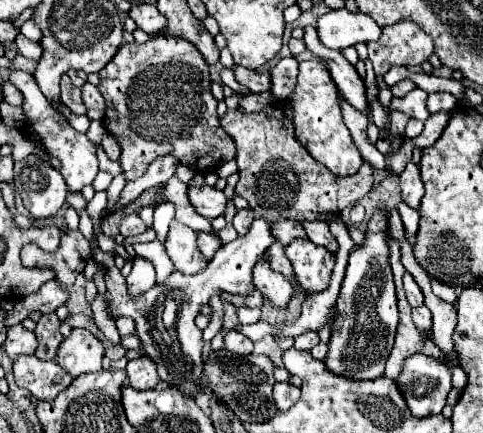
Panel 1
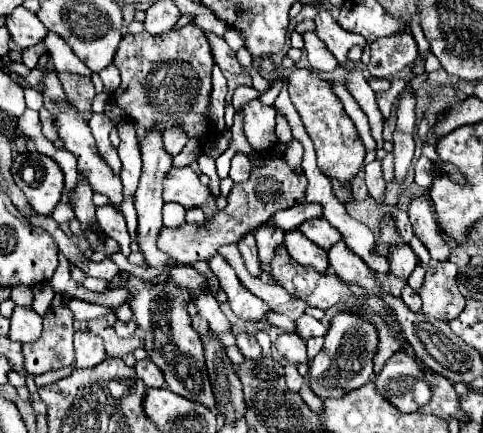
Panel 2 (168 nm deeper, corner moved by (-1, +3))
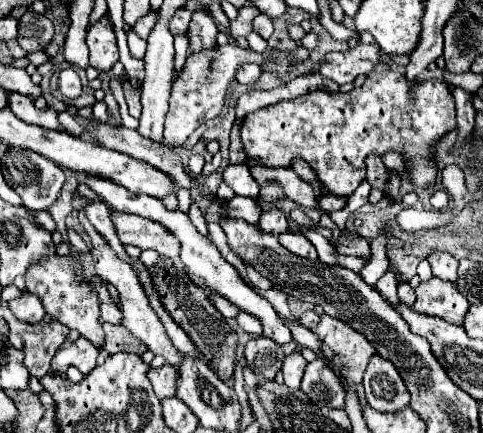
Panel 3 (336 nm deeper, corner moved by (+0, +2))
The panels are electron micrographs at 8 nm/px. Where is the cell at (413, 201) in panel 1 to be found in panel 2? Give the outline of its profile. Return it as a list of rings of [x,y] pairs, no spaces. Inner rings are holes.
[[[414,195],[414,197],[410,197],[408,217],[410,217],[410,223],[414,227],[414,233],[428,247],[432,259],[446,261],[448,255],[450,255],[450,247],[448,247],[448,241],[438,231],[436,217],[434,217],[430,199],[426,195]]]

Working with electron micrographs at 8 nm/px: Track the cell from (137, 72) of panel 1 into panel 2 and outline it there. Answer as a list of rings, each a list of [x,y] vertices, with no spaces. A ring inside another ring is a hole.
[[[186,25],[156,37],[146,31],[140,35],[124,35],[114,65],[122,75],[122,83],[112,97],[124,117],[134,123],[138,141],[142,141],[146,129],[170,129],[170,125],[182,125],[188,139],[198,139],[202,145],[208,141],[208,133],[214,133],[208,117],[214,61],[202,29]]]

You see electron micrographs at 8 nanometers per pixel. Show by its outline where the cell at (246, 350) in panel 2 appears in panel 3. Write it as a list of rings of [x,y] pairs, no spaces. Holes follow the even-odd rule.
[[[259,336],[247,342],[245,358],[247,366],[259,376],[259,380],[275,380],[283,366],[285,352],[283,346],[277,346],[273,340]]]

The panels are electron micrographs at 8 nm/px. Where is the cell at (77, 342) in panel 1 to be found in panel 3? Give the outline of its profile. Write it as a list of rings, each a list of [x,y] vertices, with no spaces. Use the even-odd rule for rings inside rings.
[[[79,338],[77,342],[63,342],[63,346],[53,356],[51,368],[63,374],[69,366],[75,366],[81,374],[87,376],[97,366],[97,354],[99,350],[85,338]]]

